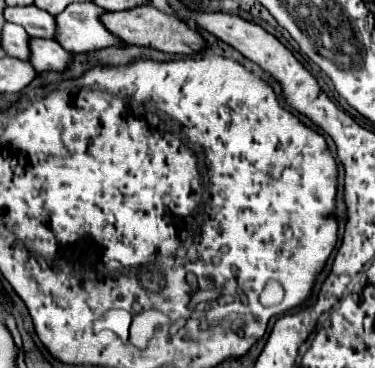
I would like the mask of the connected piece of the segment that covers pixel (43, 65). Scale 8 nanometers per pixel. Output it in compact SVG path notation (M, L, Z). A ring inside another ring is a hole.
M32 38L30 50L30 64L38 72L64 72L74 62L74 54L64 50L56 40Z

